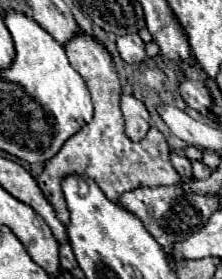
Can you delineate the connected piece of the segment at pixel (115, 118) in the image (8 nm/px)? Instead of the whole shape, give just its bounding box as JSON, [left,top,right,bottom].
[37,32,181,224]

